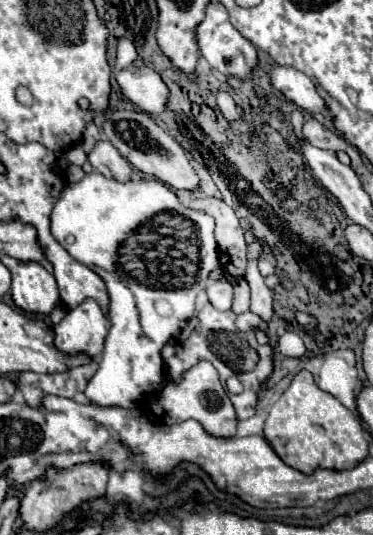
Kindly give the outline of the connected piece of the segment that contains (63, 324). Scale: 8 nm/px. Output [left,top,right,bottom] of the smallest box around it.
[55,298,107,358]

